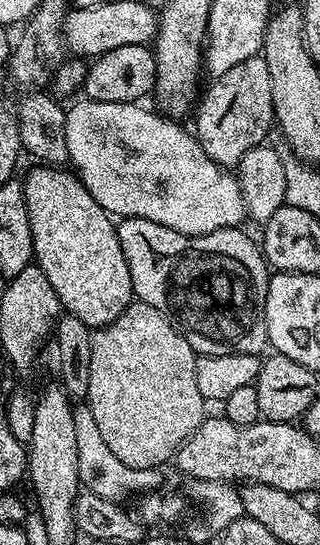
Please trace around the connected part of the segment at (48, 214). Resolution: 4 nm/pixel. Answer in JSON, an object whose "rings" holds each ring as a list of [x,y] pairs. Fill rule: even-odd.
{"rings":[[[34,165],[26,179],[21,180],[21,185],[28,211],[28,225],[32,229],[33,262],[44,271],[44,277],[48,277],[61,303],[61,310],[67,315],[80,317],[80,321],[91,329],[107,327],[136,299],[132,273],[128,273],[128,265],[120,249],[115,220],[95,201],[92,193],[88,193],[73,170],[58,165]]]}

